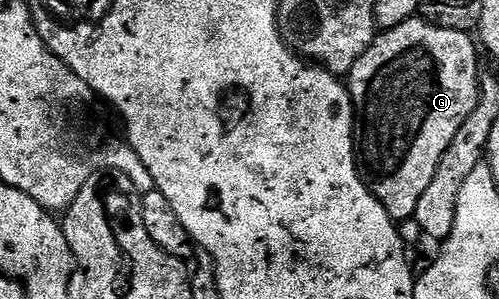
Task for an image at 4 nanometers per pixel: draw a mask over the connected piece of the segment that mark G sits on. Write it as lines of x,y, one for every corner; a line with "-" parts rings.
422,17
406,19
401,25
376,34
367,52
353,65
349,90
357,120
359,174
393,220
414,216
417,201
421,201
421,193
425,193
429,181
433,181
433,173
437,173
445,149
449,149
453,137
457,137
457,129
465,125
465,117
477,109
480,52
476,40
471,38
468,32
438,27

